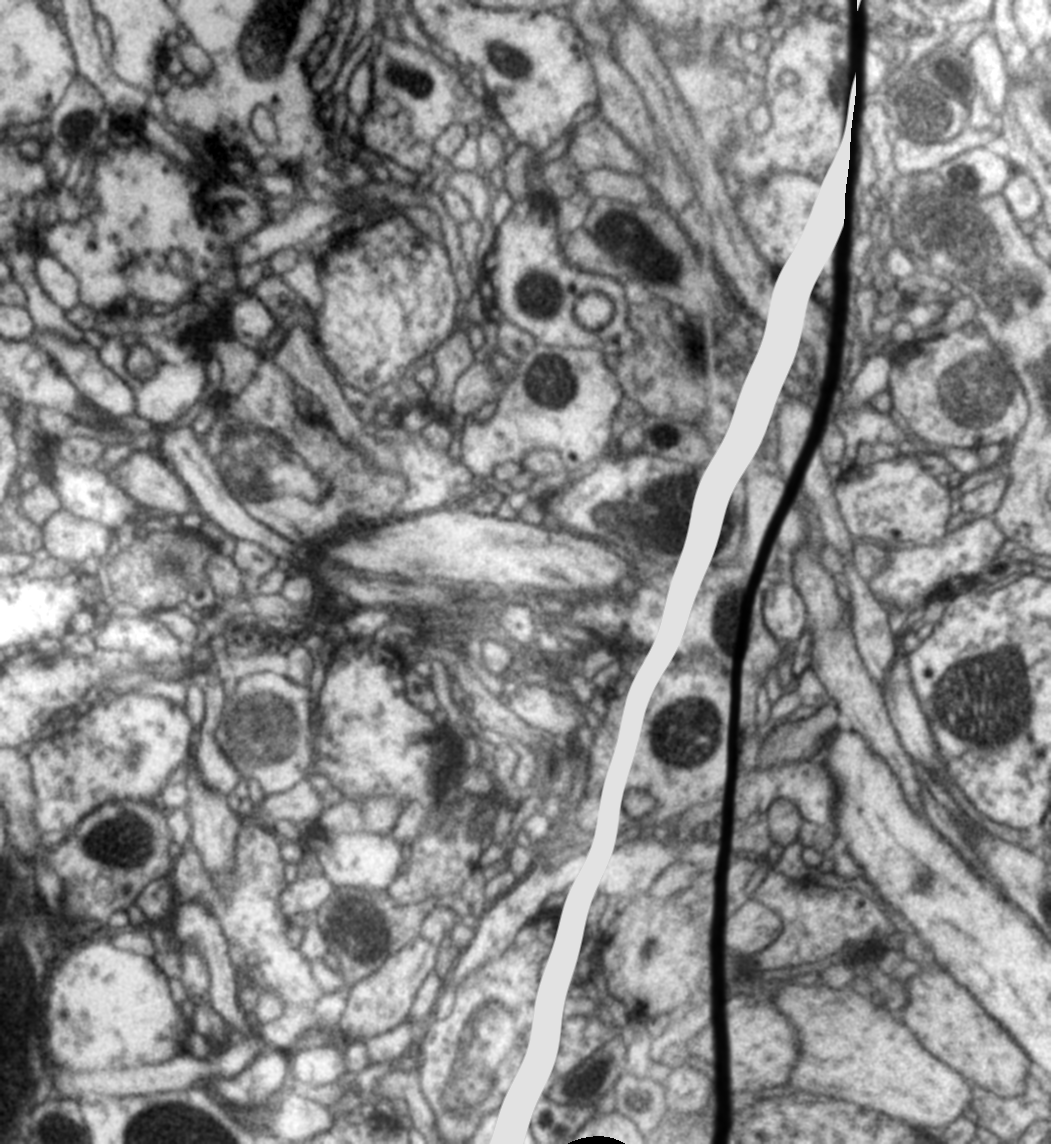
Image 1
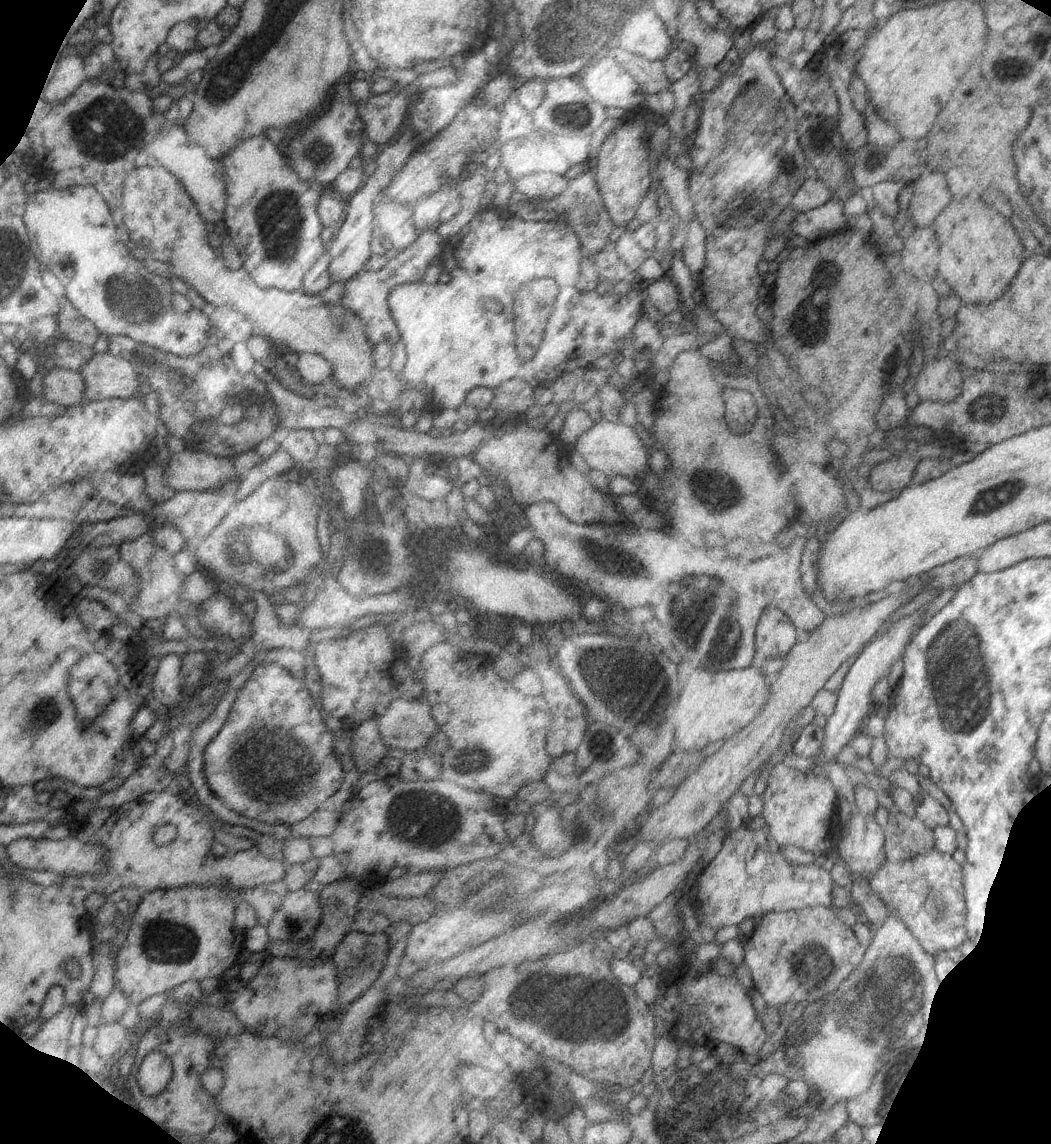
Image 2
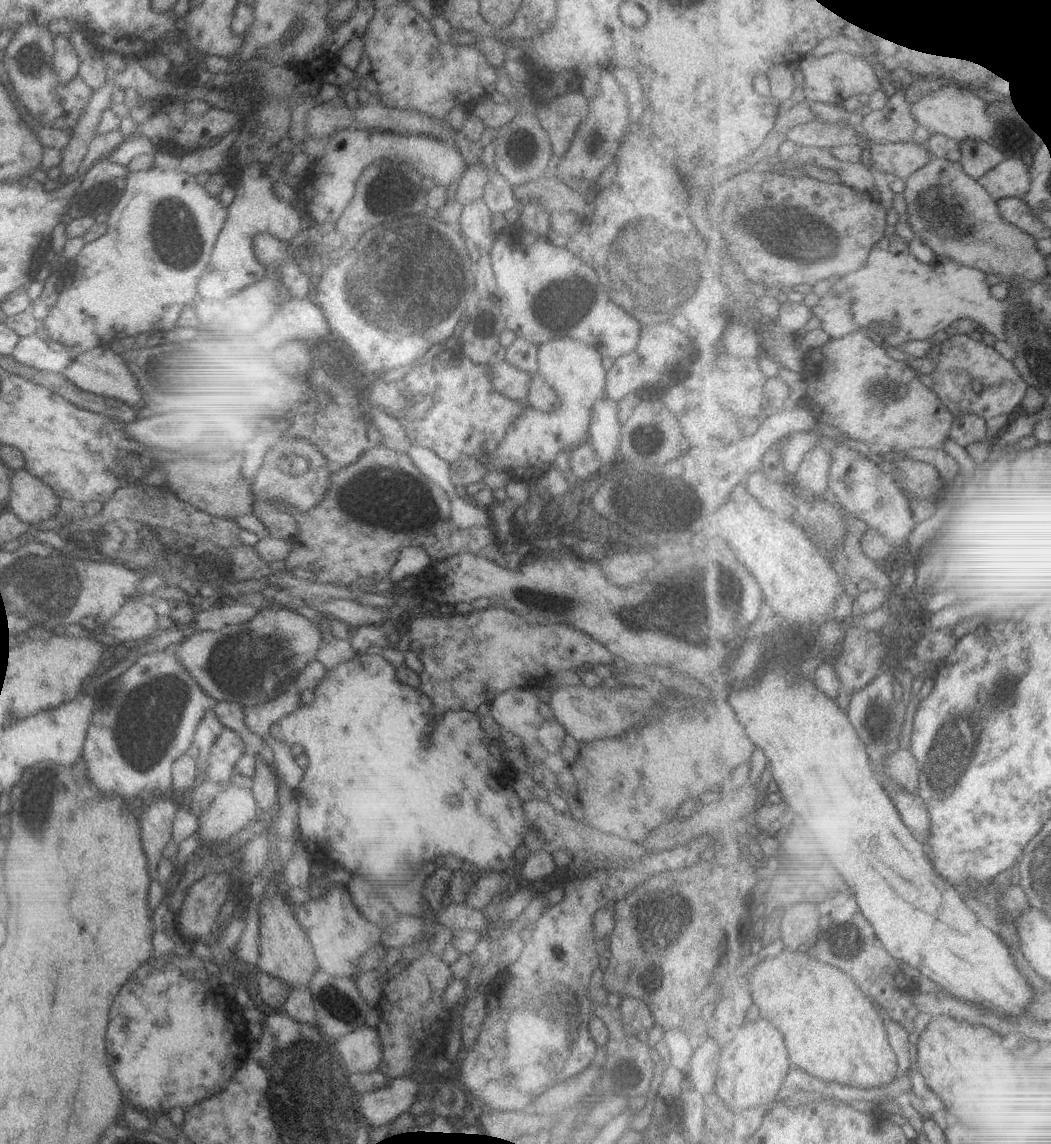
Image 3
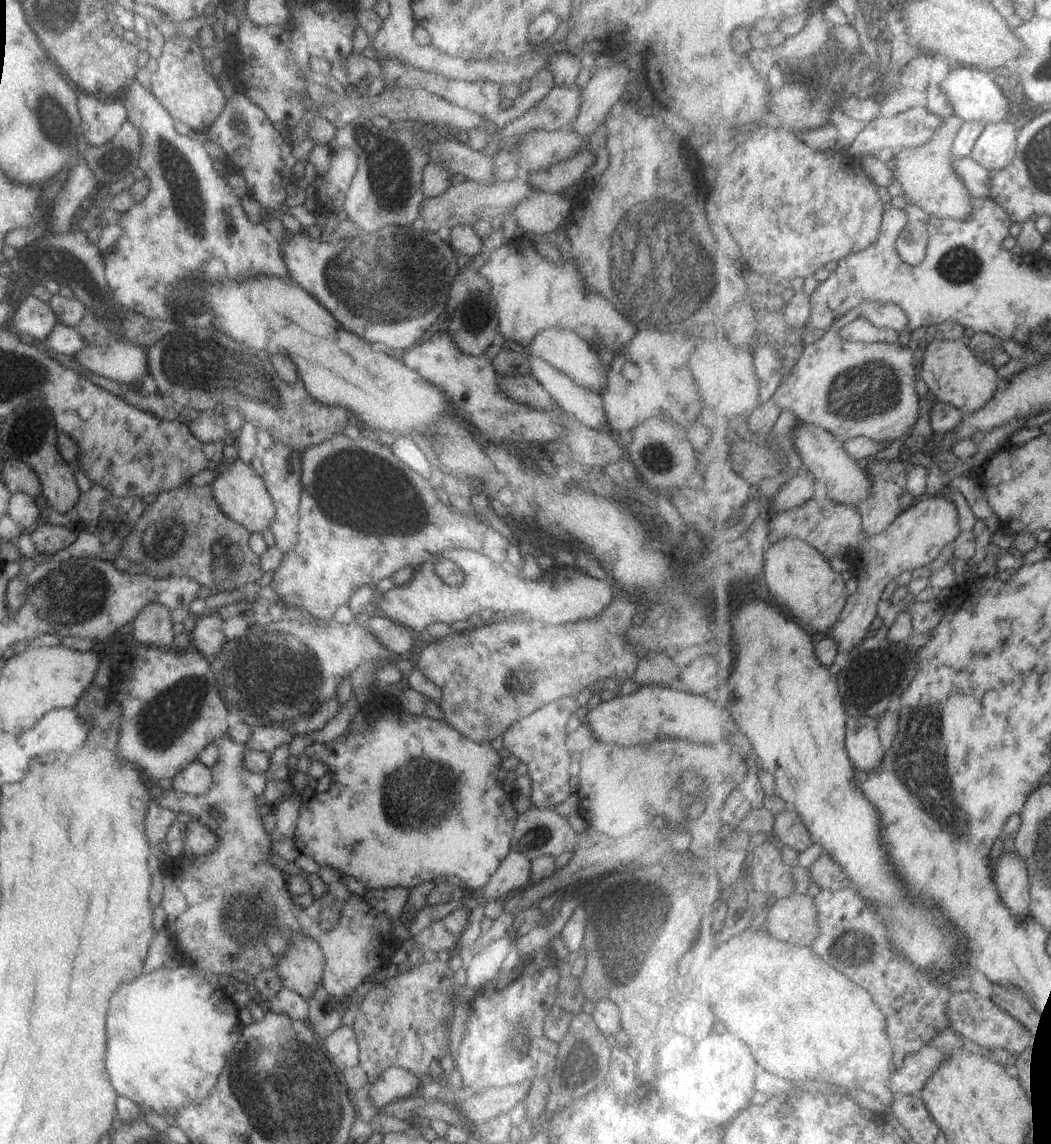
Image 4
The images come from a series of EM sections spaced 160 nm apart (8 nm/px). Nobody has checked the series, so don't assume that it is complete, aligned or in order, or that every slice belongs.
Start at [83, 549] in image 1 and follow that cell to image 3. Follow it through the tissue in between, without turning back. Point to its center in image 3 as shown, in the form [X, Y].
[31, 501]

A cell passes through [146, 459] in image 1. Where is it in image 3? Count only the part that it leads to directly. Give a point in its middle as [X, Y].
[210, 487]

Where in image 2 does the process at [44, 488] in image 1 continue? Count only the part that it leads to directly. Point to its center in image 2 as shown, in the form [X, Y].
[62, 385]

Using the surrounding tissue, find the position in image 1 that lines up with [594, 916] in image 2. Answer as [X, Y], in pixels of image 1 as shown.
[747, 300]

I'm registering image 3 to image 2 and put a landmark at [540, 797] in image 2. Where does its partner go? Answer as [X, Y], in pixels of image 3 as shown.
[625, 373]

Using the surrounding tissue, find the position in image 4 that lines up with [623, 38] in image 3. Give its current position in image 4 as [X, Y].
[628, 21]

